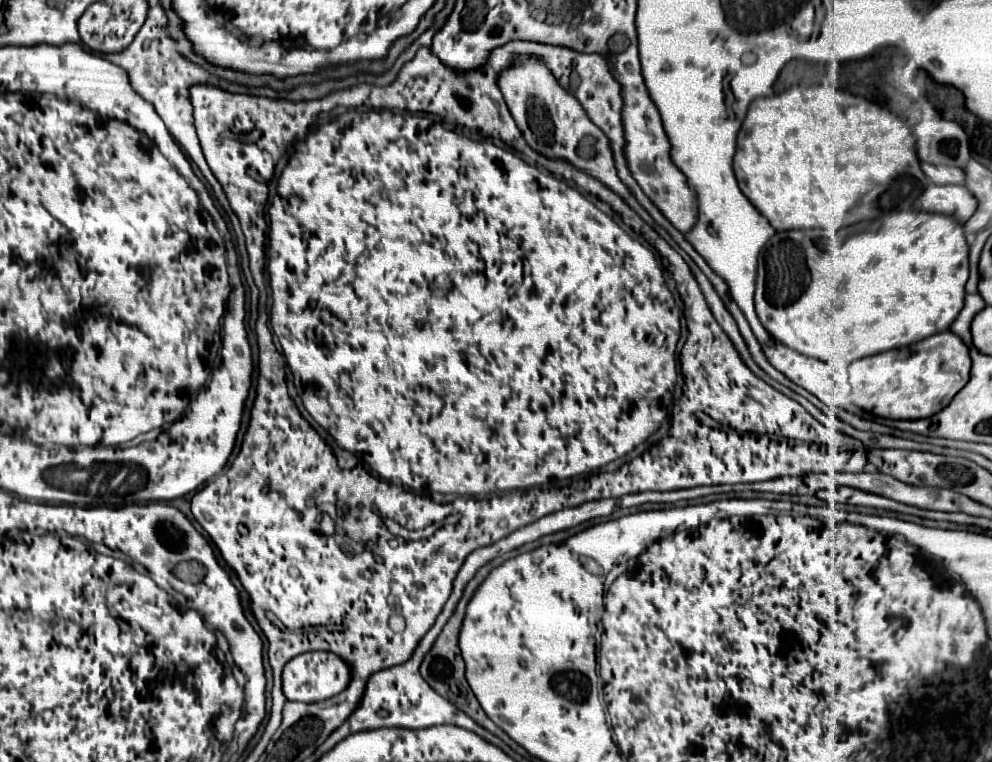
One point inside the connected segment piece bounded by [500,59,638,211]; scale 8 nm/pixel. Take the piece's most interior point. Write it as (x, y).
(553, 124)

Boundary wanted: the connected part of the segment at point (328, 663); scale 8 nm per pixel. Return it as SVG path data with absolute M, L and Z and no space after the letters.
M310 651L310 653L302 653L286 663L282 681L284 681L284 695L288 697L288 701L316 703L316 701L330 699L348 687L350 667L344 659L340 659L338 655L334 655L330 651Z

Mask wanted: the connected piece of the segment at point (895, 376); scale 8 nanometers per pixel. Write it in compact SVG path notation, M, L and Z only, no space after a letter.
M944 331L914 345L864 357L850 365L852 403L884 419L926 419L942 411L970 379L968 347L958 335Z

